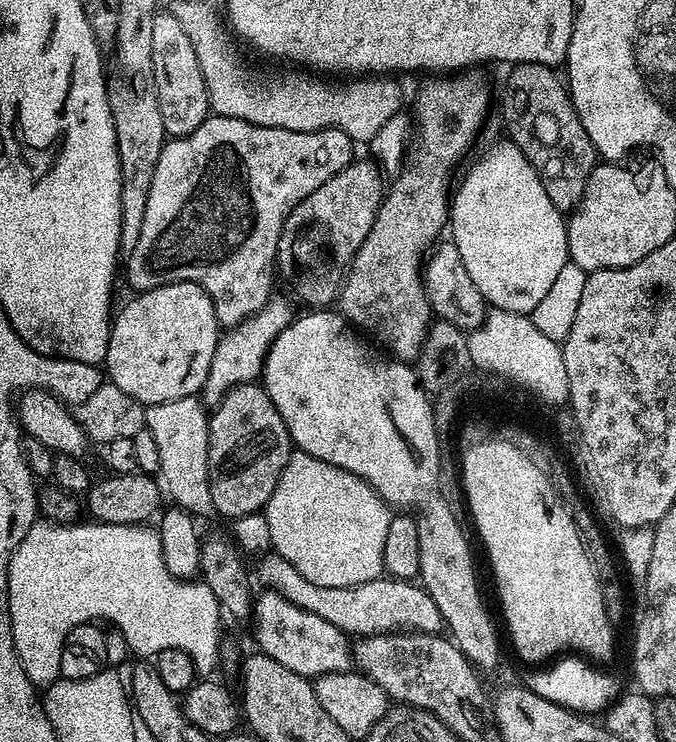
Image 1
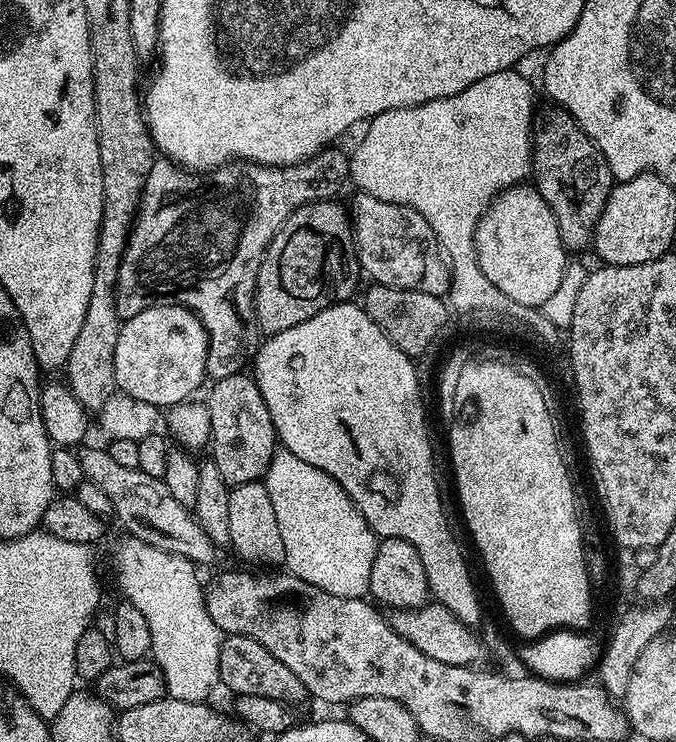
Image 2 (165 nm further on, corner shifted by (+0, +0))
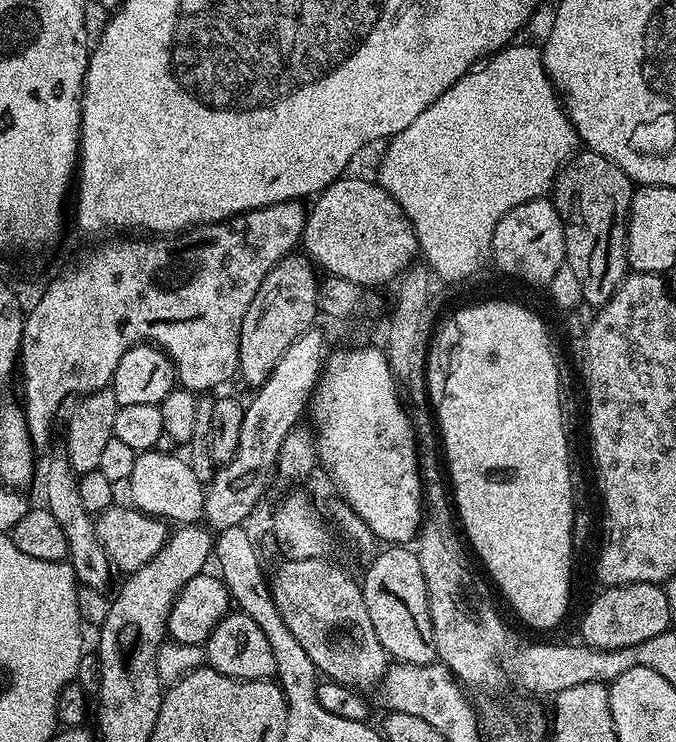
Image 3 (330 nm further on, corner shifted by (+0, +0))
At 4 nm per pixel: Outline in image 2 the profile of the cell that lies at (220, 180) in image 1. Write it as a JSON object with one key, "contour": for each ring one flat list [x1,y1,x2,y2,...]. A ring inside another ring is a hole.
{"contour":[[329,146,301,164,285,168,233,160,212,169,203,178,188,178,192,180,186,181,184,188,192,193,180,200,181,169,167,159,157,159,146,178,144,198,118,270,116,309,121,321,134,318,134,314,142,314,142,310,155,304,181,304,200,319,208,335,207,379,215,382,244,372,247,364,249,367,253,363,256,350,262,343,252,303,256,297,256,279,264,252,294,210,313,204,315,200,331,201,335,197,332,195,344,183,349,183,348,162,349,157,345,153,343,156,336,146]]}

